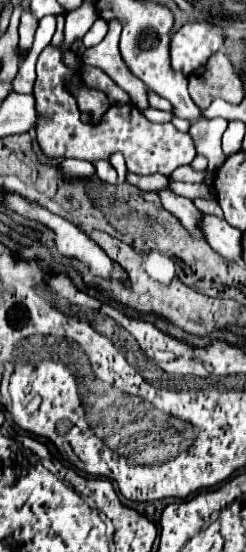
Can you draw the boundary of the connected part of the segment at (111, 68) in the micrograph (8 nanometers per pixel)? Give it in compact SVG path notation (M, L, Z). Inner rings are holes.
M114 19L108 23L108 35L102 39L102 43L98 43L96 47L90 47L84 51L82 59L84 63L88 65L94 65L98 69L102 69L106 75L110 75L110 79L122 87L130 97L132 97L132 103L138 107L138 109L148 109L150 103L148 103L148 95L146 95L146 85L132 75L132 71L128 71L126 63L120 59L120 49L118 49L118 41L120 41L120 23Z

